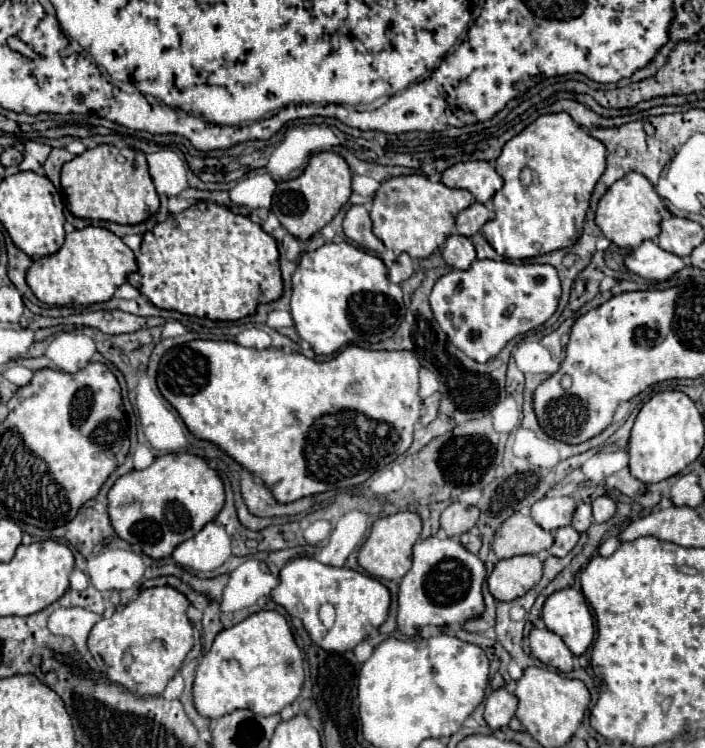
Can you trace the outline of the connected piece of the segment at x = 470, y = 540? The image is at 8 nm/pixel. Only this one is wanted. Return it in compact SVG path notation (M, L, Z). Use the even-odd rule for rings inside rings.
M470 533L460 535L460 543L462 543L470 553L478 553L480 547L482 547L482 539L476 537L476 535L470 535Z

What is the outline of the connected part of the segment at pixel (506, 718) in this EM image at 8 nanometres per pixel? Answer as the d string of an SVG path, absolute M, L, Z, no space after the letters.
M504 685L496 691L492 691L490 697L486 699L484 719L492 729L500 729L510 723L510 719L516 713L516 707L518 707L516 695L512 691L508 691L508 687Z

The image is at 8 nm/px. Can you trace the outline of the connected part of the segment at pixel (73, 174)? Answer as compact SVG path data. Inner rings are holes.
M98 145L94 149L84 151L82 155L74 157L72 161L64 163L62 189L66 193L70 213L76 217L82 217L82 219L94 219L94 221L102 219L102 221L114 221L114 223L122 223L122 225L136 225L136 223L146 221L150 215L154 215L158 211L158 193L148 175L146 157L144 157L144 153L134 153L134 151L132 151L132 155L134 155L132 159L118 163L118 159L110 153L108 145Z

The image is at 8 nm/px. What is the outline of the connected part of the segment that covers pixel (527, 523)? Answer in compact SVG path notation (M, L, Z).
M510 515L494 535L494 553L498 559L510 559L522 553L540 553L554 543L552 533L544 531L530 515Z

